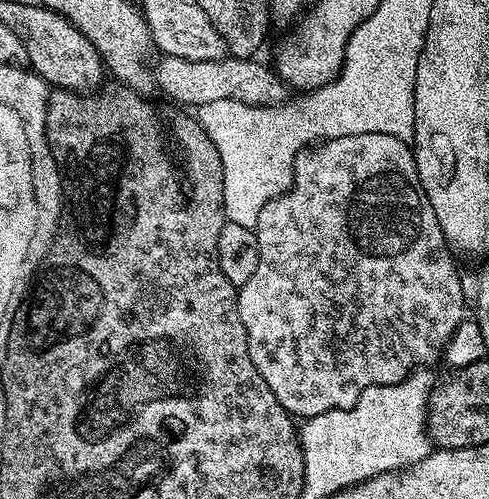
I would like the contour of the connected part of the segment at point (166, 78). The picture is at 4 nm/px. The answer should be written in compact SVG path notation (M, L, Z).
M163 55L156 64L156 84L166 96L171 96L178 104L187 104L187 109L197 110L200 105L208 102L220 102L221 100L235 100L251 104L257 108L273 108L287 103L286 92L288 86L279 79L277 73L269 67L265 68L261 64L261 59L251 58L248 60L235 60L233 58L223 58L212 62L188 62L184 58Z

